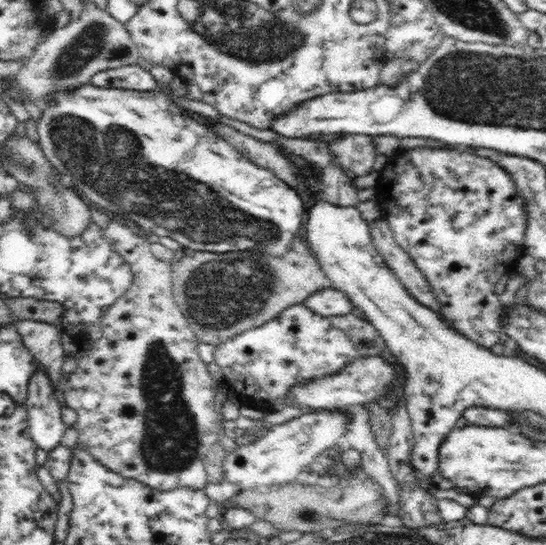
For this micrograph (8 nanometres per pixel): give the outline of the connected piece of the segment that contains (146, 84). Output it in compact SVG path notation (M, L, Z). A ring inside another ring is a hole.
M138 64L121 66L115 69L95 73L91 83L97 87L111 87L115 89L129 89L133 91L155 91L157 80Z

